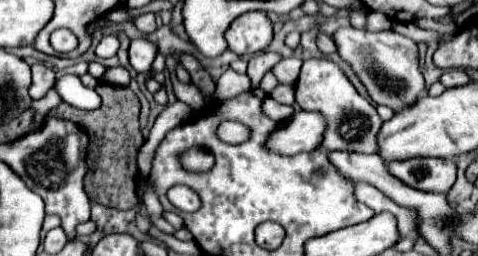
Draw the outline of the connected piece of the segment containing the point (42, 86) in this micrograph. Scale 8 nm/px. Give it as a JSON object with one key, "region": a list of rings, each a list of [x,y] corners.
{"region":[[[34,64],[32,66],[32,86],[30,86],[30,96],[32,98],[42,98],[46,96],[46,92],[54,86],[54,70],[42,66],[42,64]]]}

